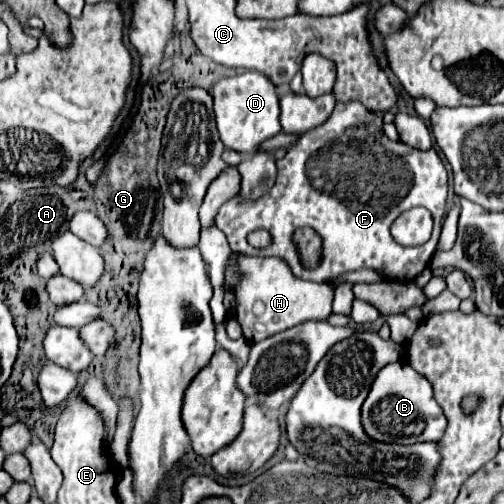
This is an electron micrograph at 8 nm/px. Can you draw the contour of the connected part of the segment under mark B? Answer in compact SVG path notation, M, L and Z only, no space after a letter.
M396 361L380 369L370 393L362 405L362 425L368 437L380 443L412 445L422 441L438 441L446 429L446 417L432 395L432 385L408 363Z

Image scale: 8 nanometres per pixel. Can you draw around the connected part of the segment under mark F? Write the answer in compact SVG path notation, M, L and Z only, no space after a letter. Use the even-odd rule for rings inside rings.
M358 101L348 103L336 103L336 109L332 111L332 117L320 125L320 129L312 129L312 133L304 133L296 145L292 145L284 159L278 161L278 175L274 187L264 193L258 199L246 199L242 201L238 195L226 201L218 213L216 213L216 227L224 231L230 249L234 253L244 255L258 255L258 257L280 257L284 259L296 277L304 281L316 281L326 283L332 277L338 277L342 273L354 271L354 269L376 269L386 279L396 281L414 281L430 263L442 229L442 219L447 213L448 172L442 159L434 149L412 149L410 145L404 145L402 141L390 141L386 135L376 135L372 139L372 121L366 115L366 109ZM412 207L426 207L432 211L434 217L434 233L428 243L420 247L402 247L398 245L390 235L392 221L404 211ZM302 227L312 227L316 233L320 233L320 239L324 241L324 253L320 257L320 265L314 271L306 271L304 265L300 265L300 257L296 253L292 233ZM256 229L266 229L272 237L272 243L264 249L256 249L248 243L248 233Z

